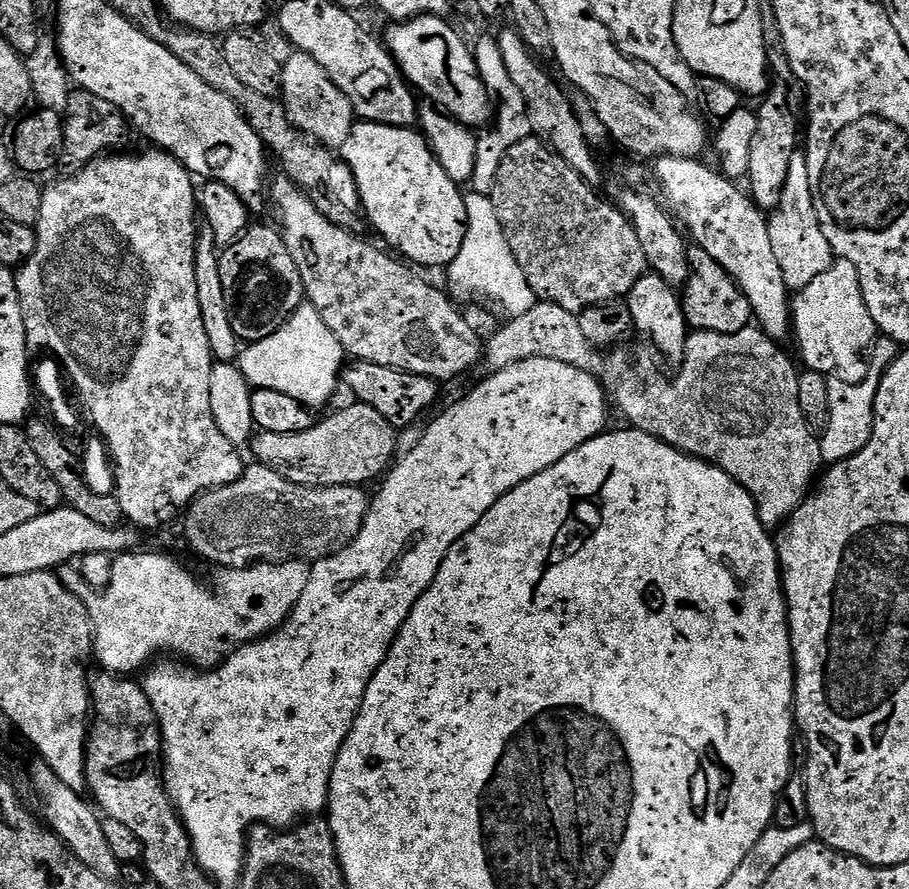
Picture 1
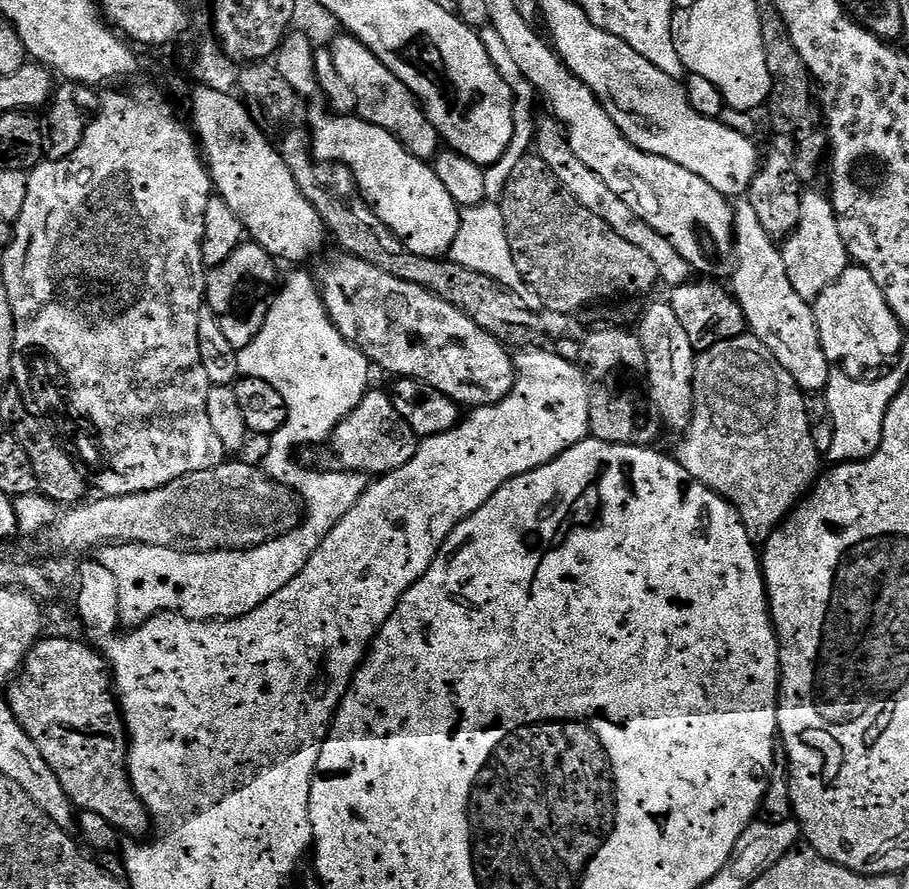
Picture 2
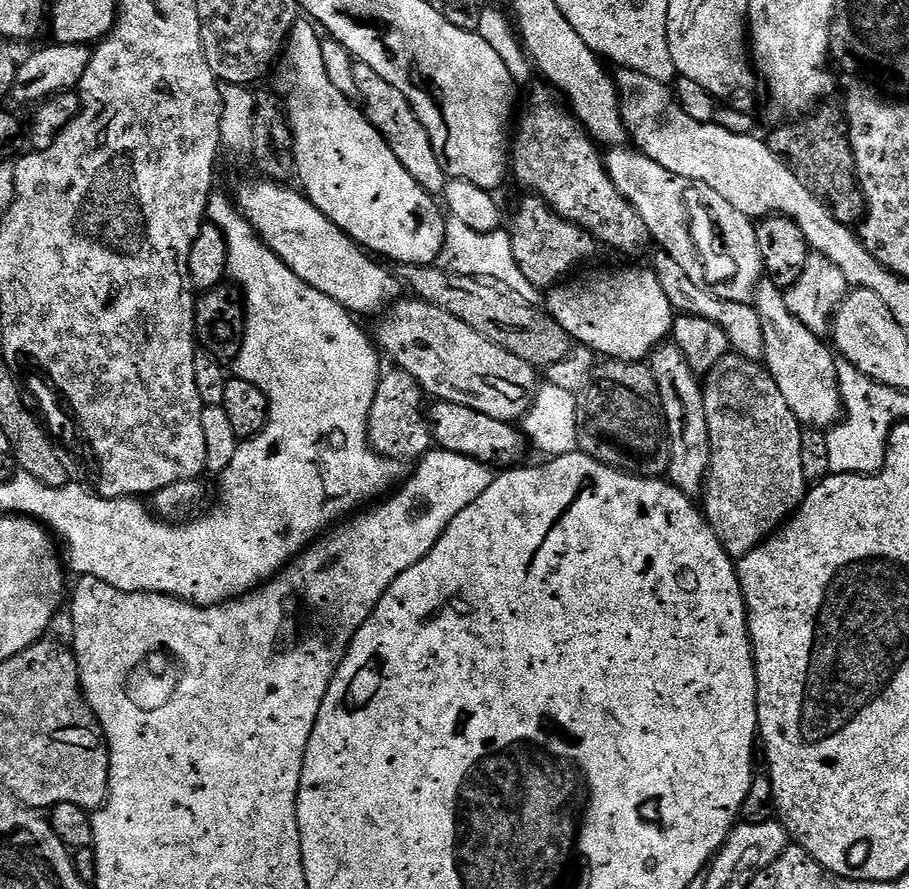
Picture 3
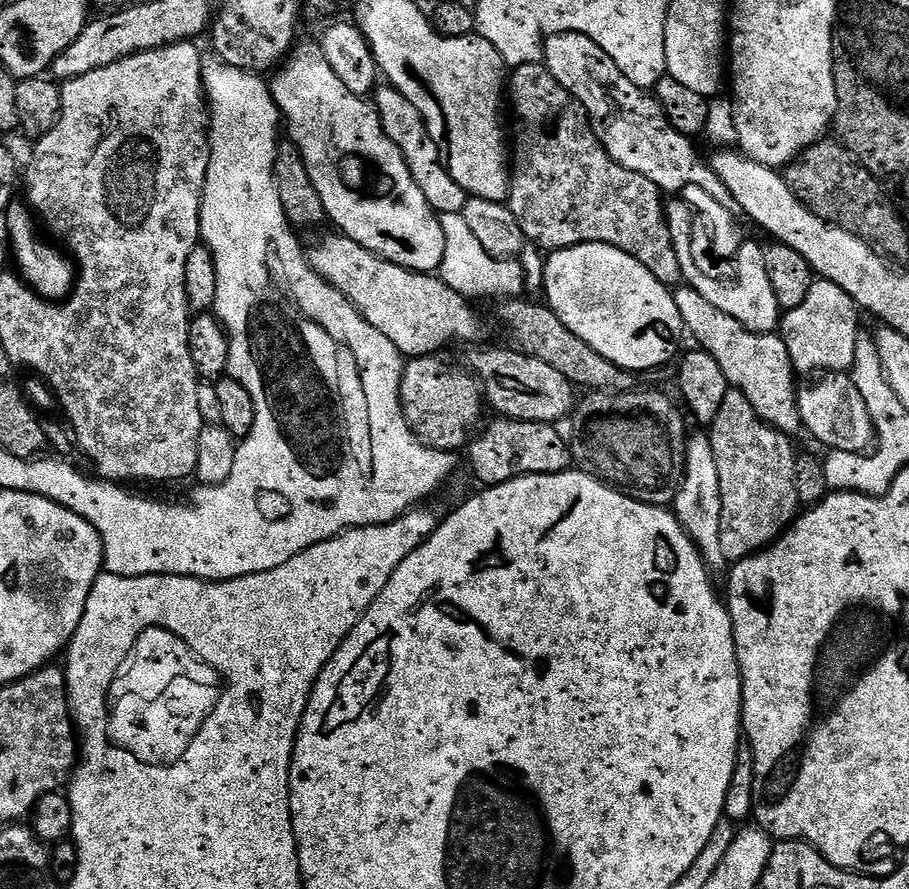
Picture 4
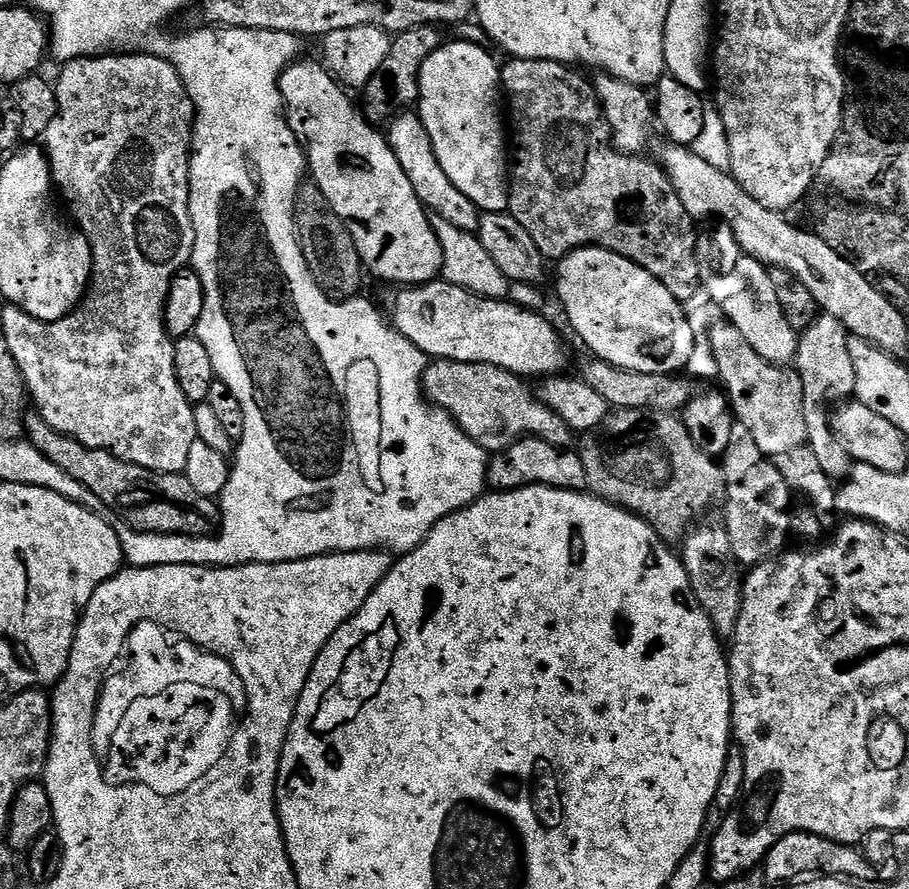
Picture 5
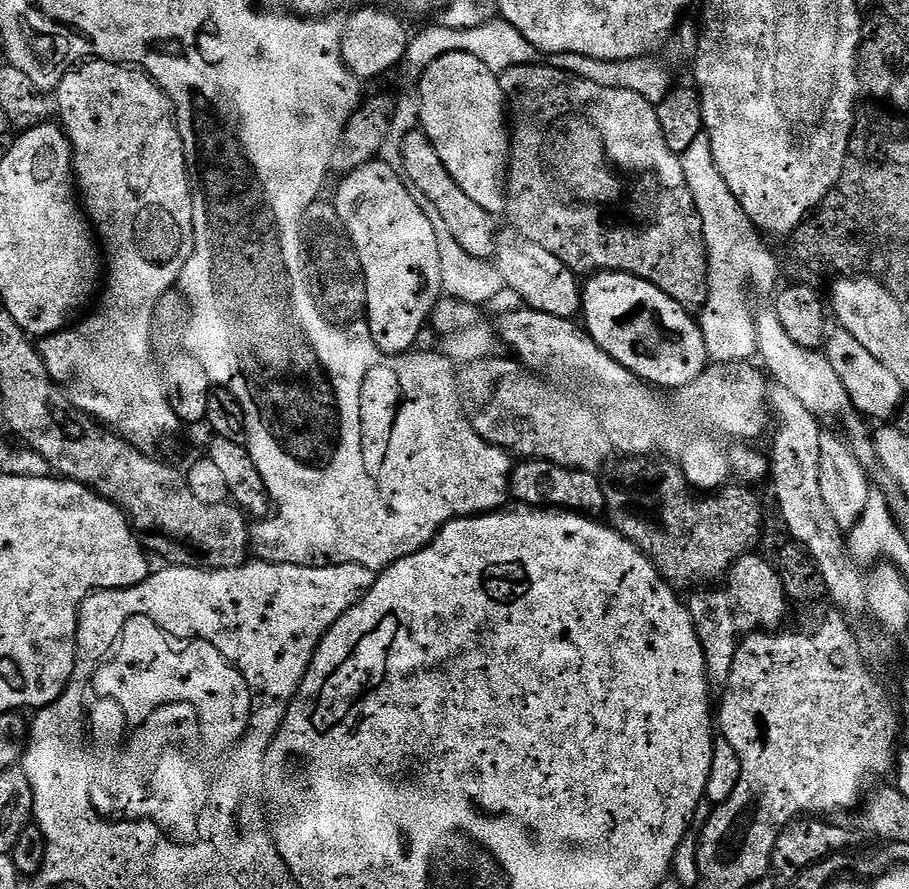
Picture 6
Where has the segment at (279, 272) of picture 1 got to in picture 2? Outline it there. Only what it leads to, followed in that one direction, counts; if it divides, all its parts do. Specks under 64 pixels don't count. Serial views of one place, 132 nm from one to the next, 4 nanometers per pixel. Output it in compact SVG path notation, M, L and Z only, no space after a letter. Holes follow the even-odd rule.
M242 242L236 247L234 254L230 254L230 258L226 258L226 262L222 262L217 268L211 269L207 273L204 282L206 306L220 321L222 334L226 336L226 342L230 342L232 348L239 350L250 346L250 342L254 342L258 330L264 325L270 300L268 284L277 283L276 267L278 267L277 261L265 248L251 242Z

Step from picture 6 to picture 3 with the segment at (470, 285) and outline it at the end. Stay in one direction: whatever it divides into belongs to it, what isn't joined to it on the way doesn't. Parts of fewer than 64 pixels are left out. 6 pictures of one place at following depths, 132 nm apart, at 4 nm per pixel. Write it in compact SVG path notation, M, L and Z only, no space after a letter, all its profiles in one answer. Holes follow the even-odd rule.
M449 219L444 226L444 245L440 251L439 263L447 272L495 280L496 283L503 284L509 293L523 296L529 302L537 299L535 296L538 296L538 289L528 281L518 266L512 249L512 238L507 231L479 232L470 230L470 226L465 226L463 222Z

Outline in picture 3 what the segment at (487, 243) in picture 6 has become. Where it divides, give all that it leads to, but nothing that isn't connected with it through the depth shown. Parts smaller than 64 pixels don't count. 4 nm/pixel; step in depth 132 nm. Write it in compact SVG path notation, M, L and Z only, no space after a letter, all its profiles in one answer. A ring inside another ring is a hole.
M364 74L364 77L361 75L358 83L359 91L364 94L366 92L376 92L380 88L380 108L374 109L373 112L369 111L367 118L384 135L384 141L392 147L398 162L402 162L402 166L410 174L410 178L414 178L414 182L418 182L418 186L422 186L430 193L443 193L446 183L444 171L442 166L438 166L438 158L434 154L434 146L430 142L426 130L412 112L407 98L398 90L394 90L389 84L381 83L371 74Z

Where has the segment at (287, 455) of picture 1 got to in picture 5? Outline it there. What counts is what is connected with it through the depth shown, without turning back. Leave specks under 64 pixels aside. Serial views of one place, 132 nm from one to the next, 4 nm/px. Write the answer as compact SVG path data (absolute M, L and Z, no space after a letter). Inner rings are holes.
M433 359L424 370L422 391L435 407L448 412L456 425L489 454L498 453L525 436L568 448L574 440L573 433L533 389L532 392L528 389L528 384L527 379L498 366Z

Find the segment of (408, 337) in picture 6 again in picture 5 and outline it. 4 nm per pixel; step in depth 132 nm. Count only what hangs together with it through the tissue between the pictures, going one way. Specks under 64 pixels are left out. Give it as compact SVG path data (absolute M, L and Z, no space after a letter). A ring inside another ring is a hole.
M297 59L285 68L280 76L280 97L284 99L284 111L290 130L306 149L306 168L311 179L326 194L326 202L348 225L350 234L358 246L363 267L368 268L380 280L389 280L395 286L431 284L441 275L444 267L442 246L432 229L433 221L424 204L414 194L406 170L398 166L394 150L390 150L385 133L368 123L363 111L347 96L346 88L319 59Z

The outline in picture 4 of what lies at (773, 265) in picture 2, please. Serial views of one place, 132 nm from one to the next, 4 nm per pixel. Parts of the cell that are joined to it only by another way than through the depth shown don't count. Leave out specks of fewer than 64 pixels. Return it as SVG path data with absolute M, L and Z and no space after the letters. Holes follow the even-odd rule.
M829 372L821 375L820 380L813 388L801 387L798 392L800 401L800 423L820 444L825 444L825 449L834 452L863 452L869 451L868 443L877 439L876 427L872 424L870 410L866 410L866 401L862 394L858 394L858 386L854 386L848 372Z

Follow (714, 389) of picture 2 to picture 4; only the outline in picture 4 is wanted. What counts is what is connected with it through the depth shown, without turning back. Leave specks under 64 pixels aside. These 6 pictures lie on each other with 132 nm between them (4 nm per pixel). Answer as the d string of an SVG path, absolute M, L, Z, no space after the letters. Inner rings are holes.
M730 390L722 398L722 410L710 425L710 437L721 482L722 551L730 562L744 560L767 548L798 515L800 488L796 485L793 437L768 425L739 390Z

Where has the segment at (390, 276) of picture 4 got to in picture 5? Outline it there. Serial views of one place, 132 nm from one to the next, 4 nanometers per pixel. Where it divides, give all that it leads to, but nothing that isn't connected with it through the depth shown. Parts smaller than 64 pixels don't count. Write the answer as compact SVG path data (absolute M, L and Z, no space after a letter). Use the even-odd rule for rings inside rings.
M437 278L431 284L404 286L396 296L396 305L392 308L391 327L410 343L418 346L424 355L438 360L453 360L467 364L489 364L498 366L507 372L513 372L521 378L547 378L563 373L568 364L568 352L564 349L564 340L556 333L556 328L544 314L511 304L507 299L491 300L485 296L476 296L469 289L459 288L443 278Z

